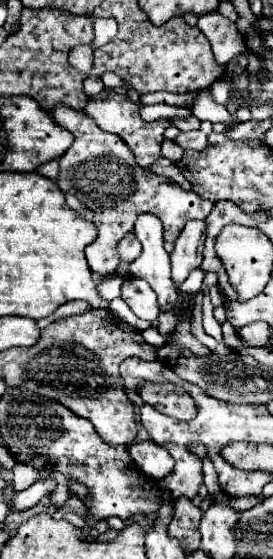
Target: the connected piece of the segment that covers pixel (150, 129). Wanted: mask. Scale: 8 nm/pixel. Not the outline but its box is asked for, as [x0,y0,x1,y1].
[82,95,170,169]

